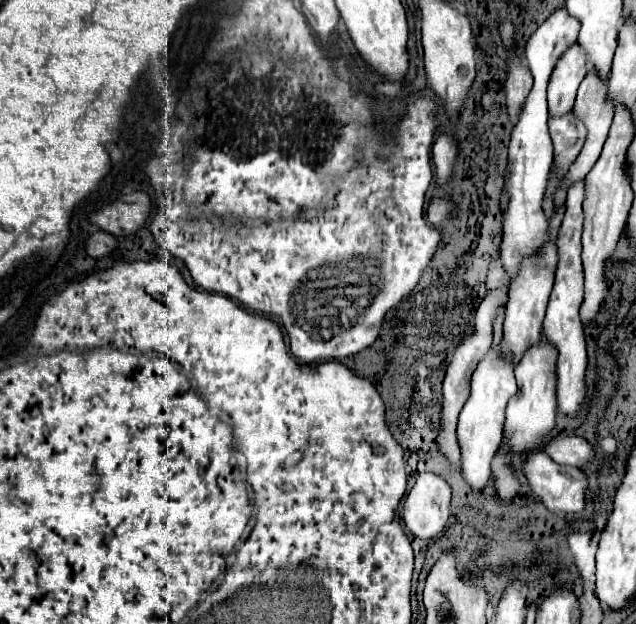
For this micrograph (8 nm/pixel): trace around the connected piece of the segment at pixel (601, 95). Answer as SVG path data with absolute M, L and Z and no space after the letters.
M591 70L587 72L587 76L583 78L581 86L579 86L579 92L577 92L577 100L575 100L575 112L581 116L581 120L585 122L587 126L587 140L585 140L585 146L579 154L579 158L575 160L575 164L569 168L565 180L553 180L547 184L547 190L545 190L545 200L543 200L543 210L545 210L545 216L551 216L555 212L555 202L553 202L553 192L557 188L569 188L575 180L581 180L587 176L587 172L591 170L591 166L597 162L599 154L601 154L601 148L603 148L603 142L607 138L607 132L609 132L609 126L611 126L611 120L613 120L613 106L611 102L607 102L607 78L597 78L597 74L591 74Z

